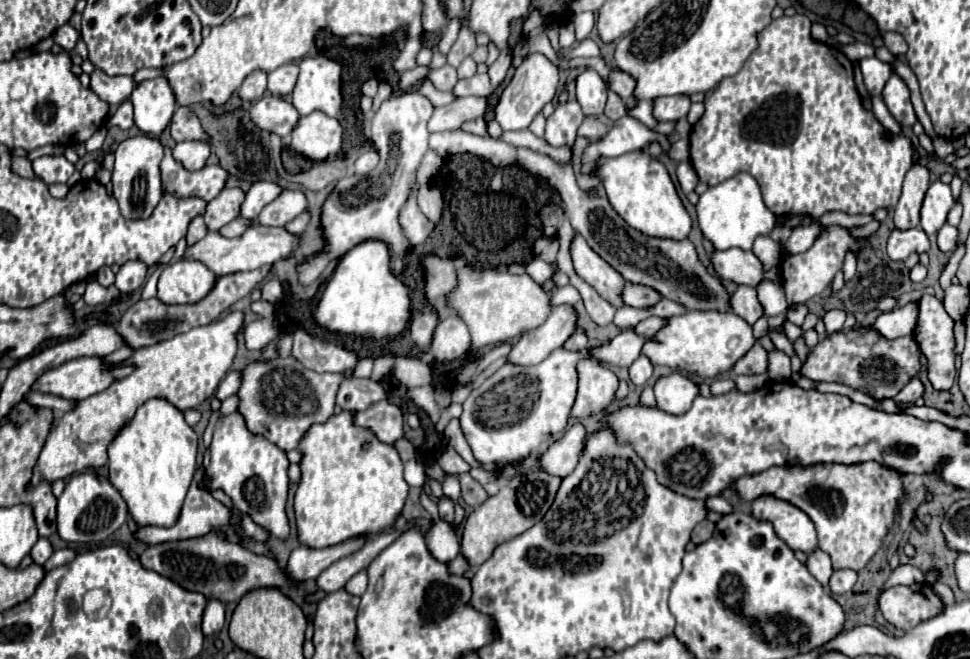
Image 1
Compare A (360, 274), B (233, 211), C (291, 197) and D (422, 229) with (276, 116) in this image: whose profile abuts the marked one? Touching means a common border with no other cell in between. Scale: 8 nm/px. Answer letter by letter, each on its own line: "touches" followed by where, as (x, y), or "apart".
A: apart
B: apart
C: apart
D: apart

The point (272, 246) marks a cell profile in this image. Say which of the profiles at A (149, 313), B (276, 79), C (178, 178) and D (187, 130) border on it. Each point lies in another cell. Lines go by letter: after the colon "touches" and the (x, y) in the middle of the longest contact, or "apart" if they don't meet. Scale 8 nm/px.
A: touches (244, 271)
B: apart
C: apart
D: apart

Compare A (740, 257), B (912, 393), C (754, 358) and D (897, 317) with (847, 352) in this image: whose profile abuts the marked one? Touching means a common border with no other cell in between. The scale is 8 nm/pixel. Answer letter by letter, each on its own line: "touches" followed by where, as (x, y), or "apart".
A: apart
B: touches (905, 384)
C: apart
D: touches (886, 338)

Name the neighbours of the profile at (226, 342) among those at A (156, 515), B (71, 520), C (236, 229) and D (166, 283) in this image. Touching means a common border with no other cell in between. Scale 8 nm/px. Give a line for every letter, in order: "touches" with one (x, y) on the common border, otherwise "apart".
A: touches (135, 413)
B: touches (80, 471)
C: apart
D: apart

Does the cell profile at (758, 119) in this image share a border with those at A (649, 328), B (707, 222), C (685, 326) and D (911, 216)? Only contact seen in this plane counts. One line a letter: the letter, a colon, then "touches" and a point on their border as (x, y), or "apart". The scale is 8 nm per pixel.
A: apart
B: touches (757, 184)
C: apart
D: touches (901, 186)

